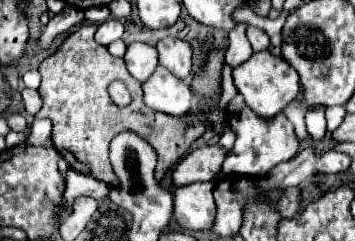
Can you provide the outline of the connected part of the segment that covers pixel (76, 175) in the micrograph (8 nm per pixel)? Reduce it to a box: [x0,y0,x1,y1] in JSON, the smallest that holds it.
[59,168,107,218]

